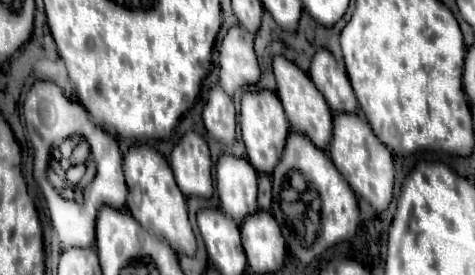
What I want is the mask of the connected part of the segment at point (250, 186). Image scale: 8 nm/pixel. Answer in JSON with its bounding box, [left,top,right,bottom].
[215,153,258,223]

